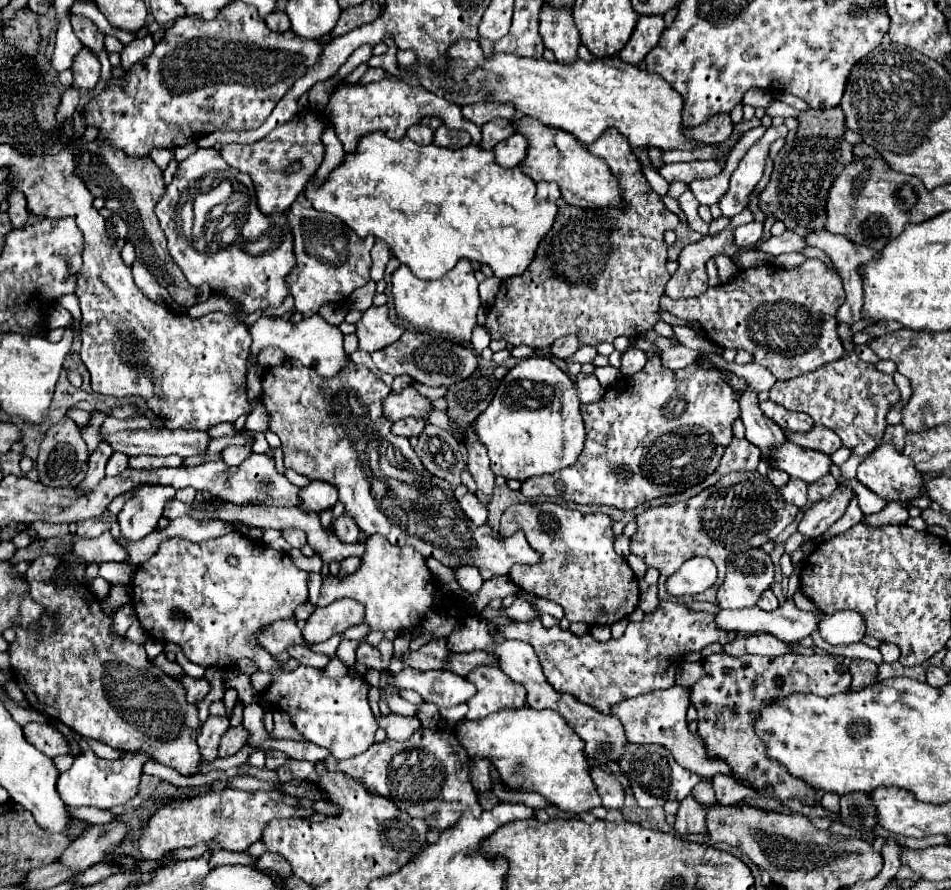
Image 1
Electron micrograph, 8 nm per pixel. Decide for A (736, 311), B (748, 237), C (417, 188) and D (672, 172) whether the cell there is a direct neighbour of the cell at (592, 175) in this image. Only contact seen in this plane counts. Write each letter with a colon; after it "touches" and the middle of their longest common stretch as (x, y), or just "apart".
A: apart
B: apart
C: touches (527, 174)
D: apart

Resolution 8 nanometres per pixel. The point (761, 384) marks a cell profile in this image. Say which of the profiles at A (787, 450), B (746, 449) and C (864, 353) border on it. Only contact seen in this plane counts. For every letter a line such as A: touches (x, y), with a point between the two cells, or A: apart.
A: apart
B: apart
C: apart

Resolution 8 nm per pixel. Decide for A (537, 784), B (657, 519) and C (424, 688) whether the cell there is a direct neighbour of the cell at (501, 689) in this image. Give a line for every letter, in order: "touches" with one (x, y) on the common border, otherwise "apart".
A: touches (495, 712)
B: apart
C: touches (474, 685)

